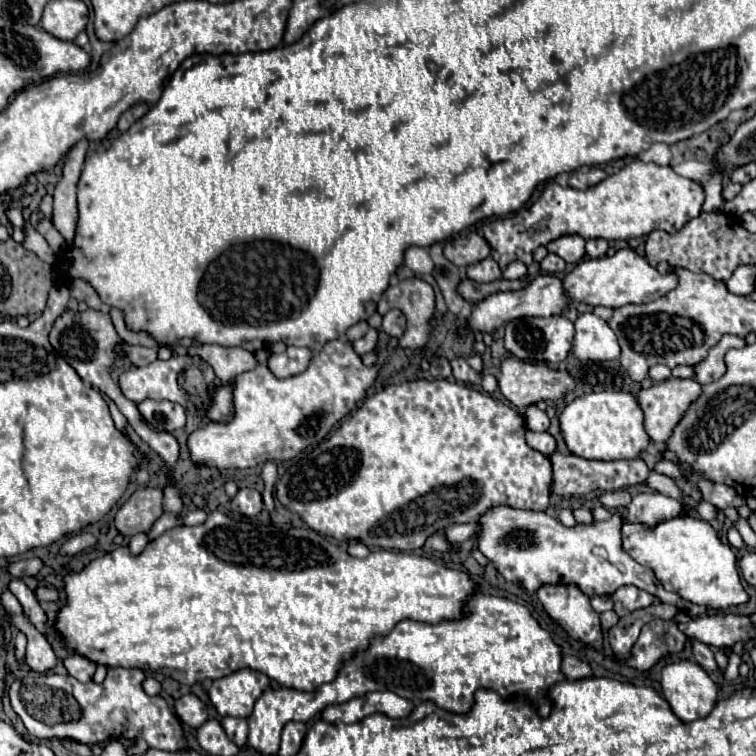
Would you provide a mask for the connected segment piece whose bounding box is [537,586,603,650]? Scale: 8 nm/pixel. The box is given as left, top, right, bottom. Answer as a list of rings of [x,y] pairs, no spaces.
[[[541,586],[537,598],[549,618],[571,638],[589,644],[595,650],[603,648],[599,614],[591,608],[589,598],[577,586]]]

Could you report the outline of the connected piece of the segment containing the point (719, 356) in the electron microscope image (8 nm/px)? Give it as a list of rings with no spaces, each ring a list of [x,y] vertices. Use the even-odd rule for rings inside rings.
[[[725,334],[711,350],[709,350],[709,356],[699,362],[695,366],[695,380],[701,382],[701,384],[711,384],[715,380],[719,380],[723,374],[725,374],[725,352],[729,348],[743,348],[745,346],[745,340],[741,336],[733,336],[733,334]]]

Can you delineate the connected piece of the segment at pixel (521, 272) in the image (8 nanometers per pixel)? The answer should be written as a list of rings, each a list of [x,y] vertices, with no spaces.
[[[514,261],[503,271],[503,278],[515,280],[524,278],[527,274],[527,266],[520,261]]]

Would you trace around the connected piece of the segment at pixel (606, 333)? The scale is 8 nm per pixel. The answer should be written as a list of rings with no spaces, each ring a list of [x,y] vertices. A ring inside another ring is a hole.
[[[587,312],[575,320],[571,352],[579,360],[617,360],[621,348],[609,324],[593,312]]]

